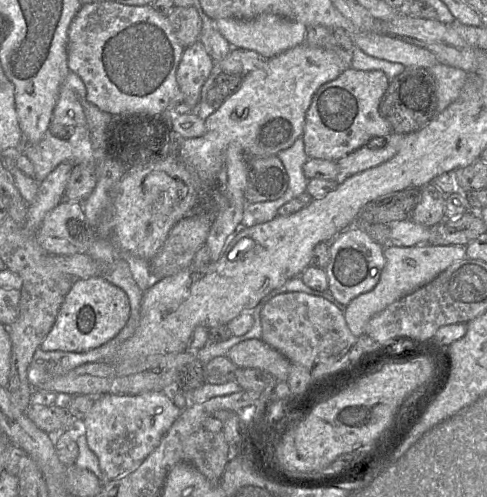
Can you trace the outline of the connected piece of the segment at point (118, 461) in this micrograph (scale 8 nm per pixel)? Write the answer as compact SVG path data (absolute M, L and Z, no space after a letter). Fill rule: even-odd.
M161 391L135 395L103 394L95 397L82 421L82 429L89 448L98 457L101 471L108 480L114 480L135 471L141 465L182 411Z

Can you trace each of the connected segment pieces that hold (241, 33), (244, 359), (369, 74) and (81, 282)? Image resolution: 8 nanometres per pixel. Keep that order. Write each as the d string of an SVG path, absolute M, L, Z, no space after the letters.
M263 14L251 20L218 19L216 28L233 48L255 51L272 58L305 42L307 27L303 23L274 14Z
M248 339L233 346L226 355L238 368L256 368L287 381L291 363L262 339Z
M346 68L336 79L322 85L313 95L303 130L305 153L309 159L338 161L367 146L373 138L387 138L393 129L379 113L379 104L390 80L381 70Z
M104 277L76 279L40 348L45 352L86 352L98 348L113 339L124 328L130 311L127 294Z

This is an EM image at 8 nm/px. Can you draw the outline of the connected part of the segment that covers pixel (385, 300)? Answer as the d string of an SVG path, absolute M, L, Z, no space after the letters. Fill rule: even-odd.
M428 244L411 247L388 245L384 247L384 257L385 266L377 285L371 291L354 298L344 311L346 324L356 337L365 333L366 325L374 315L393 302L430 283L453 263L463 260L467 256L465 246Z

